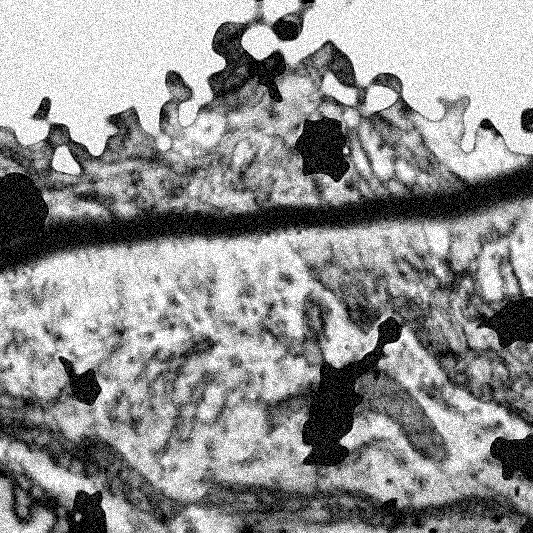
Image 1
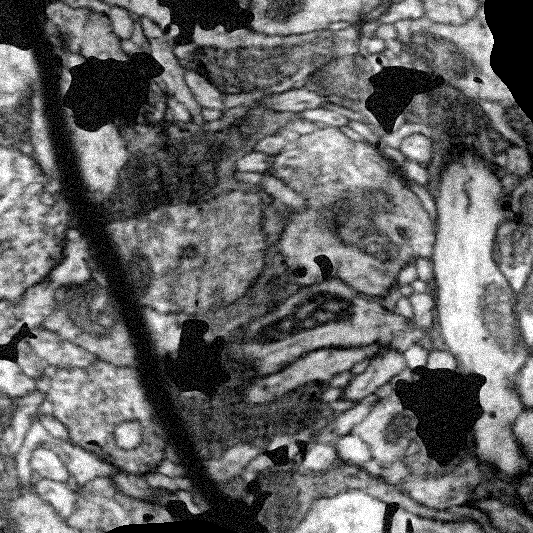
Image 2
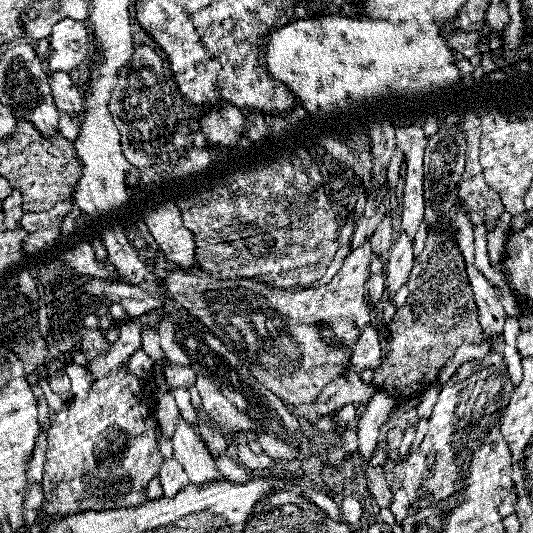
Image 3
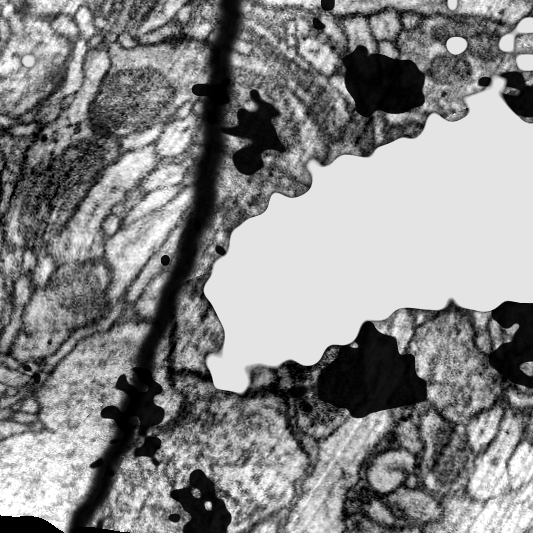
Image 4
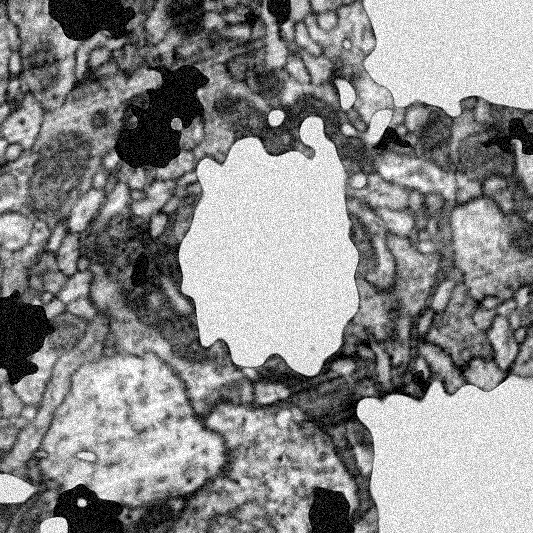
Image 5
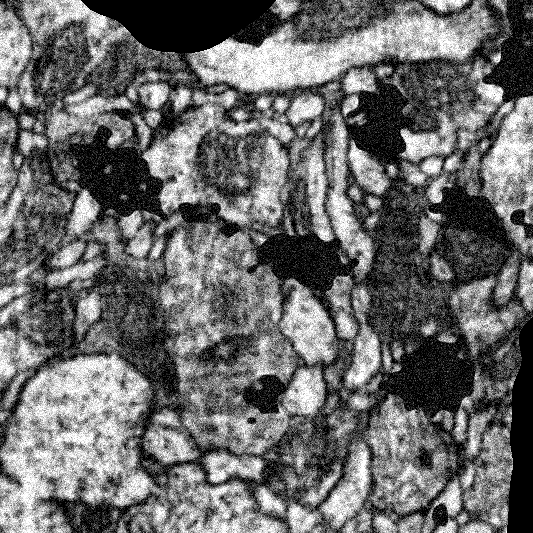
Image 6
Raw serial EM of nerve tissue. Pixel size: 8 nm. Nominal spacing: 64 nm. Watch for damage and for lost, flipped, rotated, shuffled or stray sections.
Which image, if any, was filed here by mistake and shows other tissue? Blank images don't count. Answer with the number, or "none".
1

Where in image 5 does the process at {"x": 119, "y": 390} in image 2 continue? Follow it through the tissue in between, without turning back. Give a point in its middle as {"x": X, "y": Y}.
{"x": 454, "y": 330}

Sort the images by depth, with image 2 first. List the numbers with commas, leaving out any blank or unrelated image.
2, 6, 4, 3, 5

